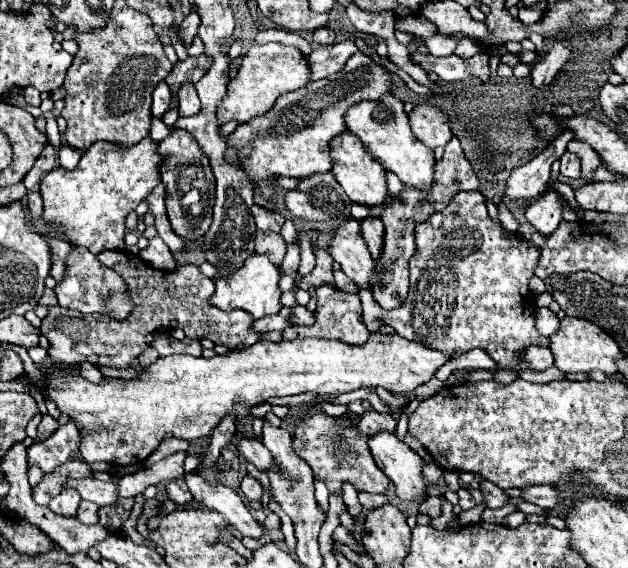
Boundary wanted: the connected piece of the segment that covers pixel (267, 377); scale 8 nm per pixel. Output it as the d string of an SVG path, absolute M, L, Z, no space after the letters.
M373 333L363 345L347 345L343 341L329 339L295 339L295 341L257 341L243 351L227 351L225 355L215 355L213 359L205 357L189 357L189 355L171 355L157 359L149 367L145 367L135 379L105 379L103 383L91 383L81 375L71 373L63 365L51 365L41 369L45 379L31 381L27 373L19 379L31 389L37 387L45 399L51 399L57 409L69 415L81 431L81 455L87 463L105 461L113 465L141 465L161 443L161 439L171 433L179 439L199 439L211 433L211 429L227 415L235 413L237 419L249 415L253 405L261 405L269 397L287 397L299 393L317 393L323 397L341 395L347 391L355 391L359 387L383 387L393 395L409 395L419 385L427 383L437 369L453 359L453 355L439 353L435 349L427 349L425 345L411 343L399 335L383 335Z

